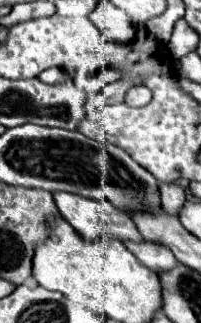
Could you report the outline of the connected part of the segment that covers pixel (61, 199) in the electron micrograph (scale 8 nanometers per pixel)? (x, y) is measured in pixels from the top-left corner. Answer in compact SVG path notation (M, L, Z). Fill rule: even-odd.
M52 192L52 198L62 218L68 220L84 240L96 240L106 234L120 240L142 240L132 218L110 206L110 202L94 202L92 198L70 192Z

